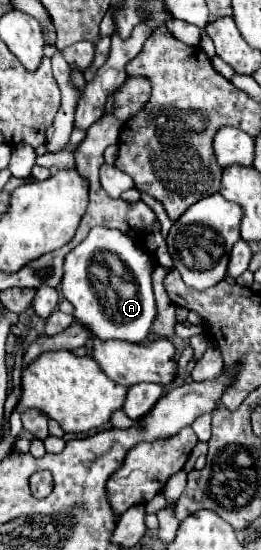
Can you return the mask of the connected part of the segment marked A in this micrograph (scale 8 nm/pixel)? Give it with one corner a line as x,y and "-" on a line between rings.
93,227
89,235
65,257
65,277
61,291
63,297
75,307
75,321
89,329
95,339
141,343
157,315
151,273
151,257
133,237
123,235
117,229

